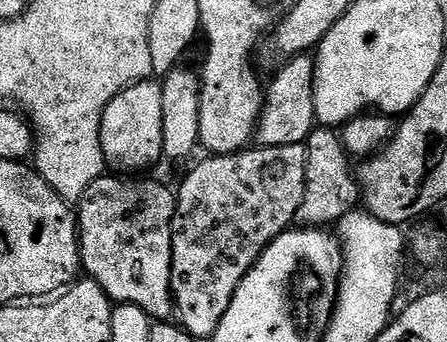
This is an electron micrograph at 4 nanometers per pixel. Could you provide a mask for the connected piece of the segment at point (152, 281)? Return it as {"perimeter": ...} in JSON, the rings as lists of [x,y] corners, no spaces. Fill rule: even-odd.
{"perimeter":[[[104,175],[92,183],[82,196],[76,213],[82,265],[87,276],[110,296],[111,302],[135,305],[152,319],[166,319],[174,312],[174,296],[170,290],[171,265],[174,258],[171,219],[175,215],[177,196],[172,189],[169,190],[156,181],[138,179],[141,178]]]}

